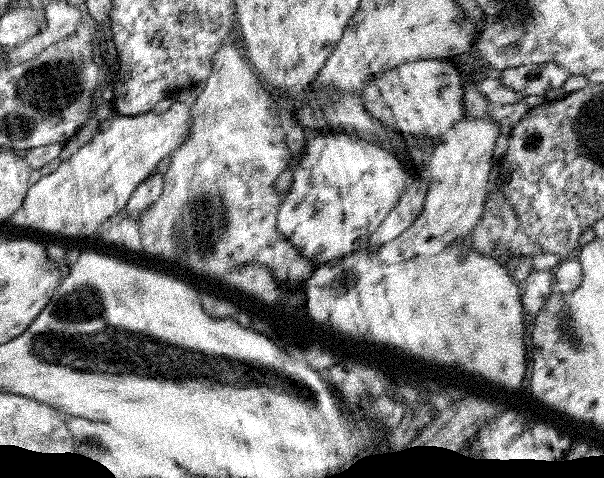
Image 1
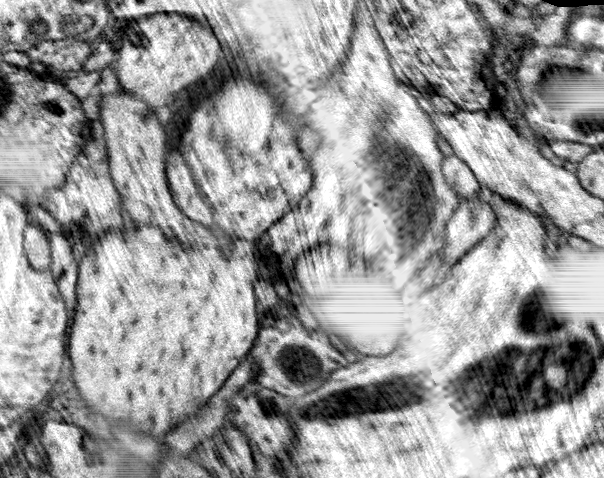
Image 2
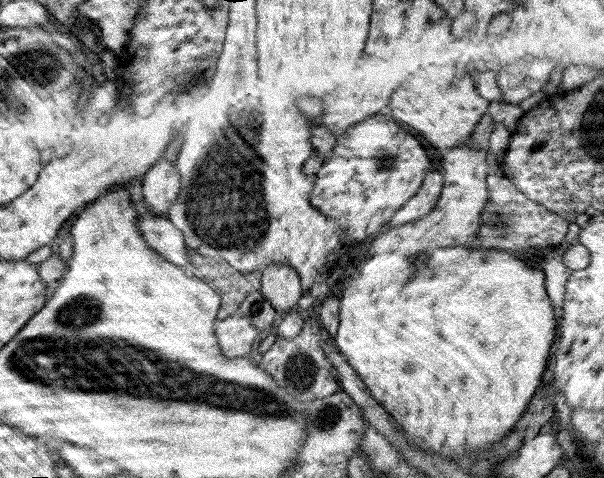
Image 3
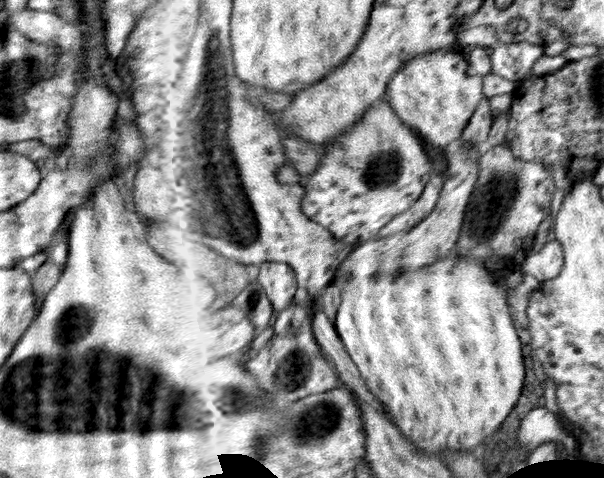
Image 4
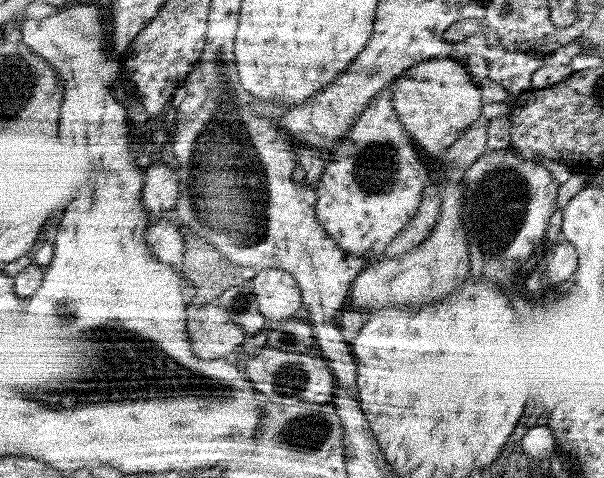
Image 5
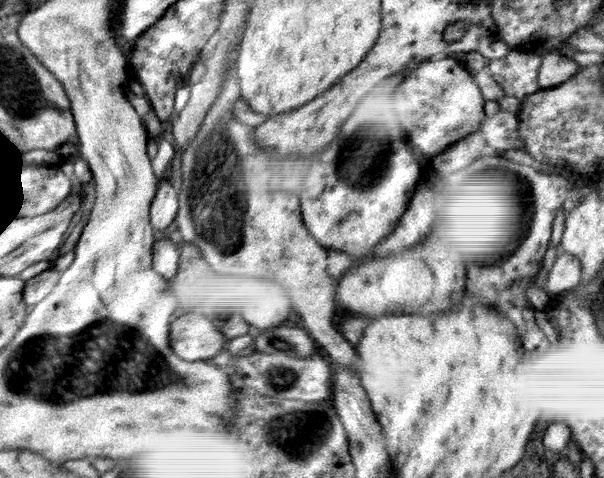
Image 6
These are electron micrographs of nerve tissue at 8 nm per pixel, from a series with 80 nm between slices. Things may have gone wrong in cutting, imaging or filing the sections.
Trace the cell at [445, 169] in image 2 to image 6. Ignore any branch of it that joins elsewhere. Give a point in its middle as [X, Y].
[165, 205]

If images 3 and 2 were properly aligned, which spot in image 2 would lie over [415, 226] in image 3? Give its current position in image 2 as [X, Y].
[189, 228]

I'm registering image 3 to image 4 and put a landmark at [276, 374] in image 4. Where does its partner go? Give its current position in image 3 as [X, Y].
[283, 378]

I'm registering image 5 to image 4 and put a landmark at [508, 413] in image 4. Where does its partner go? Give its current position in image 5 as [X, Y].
[504, 434]

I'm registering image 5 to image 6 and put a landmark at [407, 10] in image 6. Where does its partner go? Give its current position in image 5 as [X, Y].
[405, 11]

